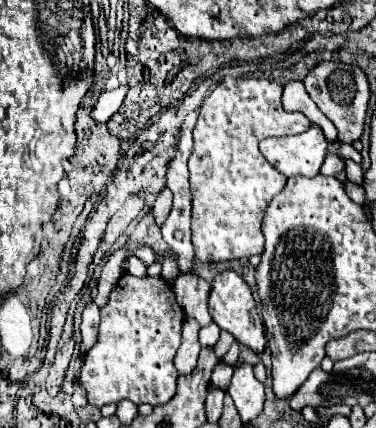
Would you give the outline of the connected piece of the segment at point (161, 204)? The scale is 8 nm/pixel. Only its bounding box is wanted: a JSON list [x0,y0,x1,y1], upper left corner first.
[152,188,172,226]

